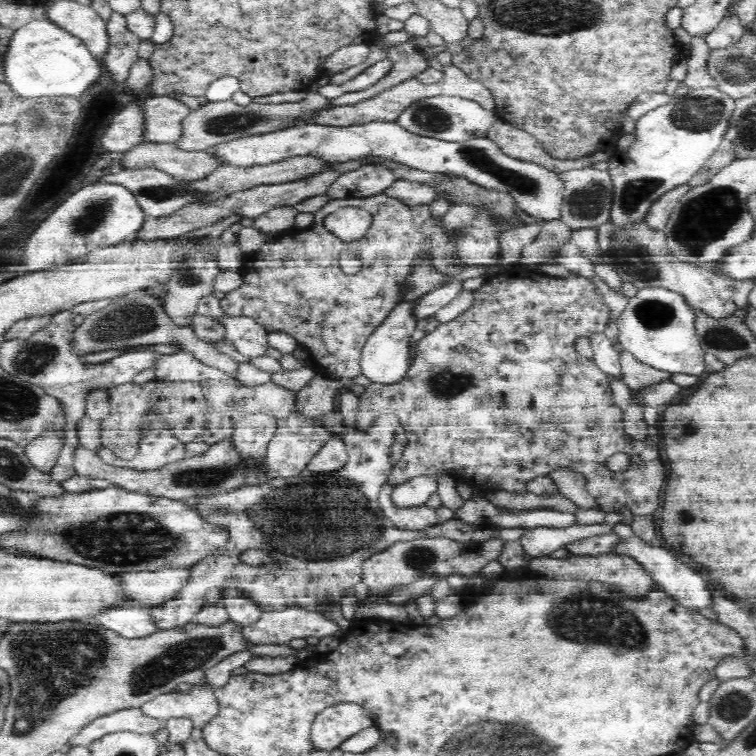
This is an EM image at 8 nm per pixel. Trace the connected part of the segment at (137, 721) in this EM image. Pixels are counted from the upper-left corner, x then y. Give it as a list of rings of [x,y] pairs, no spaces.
[[[130,707],[115,710],[100,716],[81,726],[76,734],[68,738],[68,746],[87,746],[103,734],[123,731],[150,734],[163,723],[159,719],[148,716],[142,707]]]

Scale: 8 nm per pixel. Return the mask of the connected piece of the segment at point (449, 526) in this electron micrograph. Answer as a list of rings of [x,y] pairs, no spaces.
[[[456,516],[444,522],[436,523],[426,529],[426,536],[446,535],[448,538],[456,539],[471,545],[481,544],[483,541],[491,539],[491,530],[475,527],[466,521],[458,519]]]

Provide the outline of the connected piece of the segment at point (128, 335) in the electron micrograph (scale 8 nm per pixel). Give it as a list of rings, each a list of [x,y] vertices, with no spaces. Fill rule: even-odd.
[[[136,292],[116,297],[98,310],[85,315],[82,324],[75,326],[71,332],[71,341],[67,348],[74,359],[88,354],[106,352],[106,350],[133,350],[136,346],[151,344],[175,344],[188,351],[198,362],[221,370],[228,378],[238,378],[240,362],[230,354],[218,351],[216,347],[196,338],[195,332],[188,326],[181,327],[164,309],[164,301],[158,296],[150,296],[145,292]]]

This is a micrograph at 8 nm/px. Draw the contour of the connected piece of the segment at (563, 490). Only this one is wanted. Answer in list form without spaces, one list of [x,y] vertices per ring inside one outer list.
[[[568,467],[555,468],[545,474],[555,486],[558,493],[574,501],[577,506],[596,506],[596,497],[588,491],[588,479],[586,475]]]

